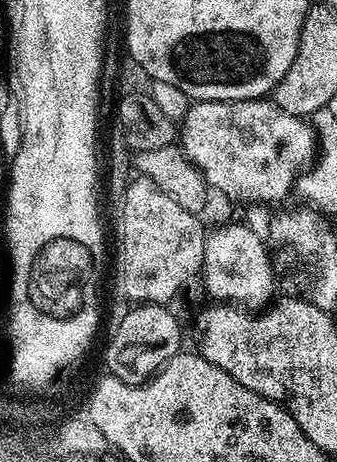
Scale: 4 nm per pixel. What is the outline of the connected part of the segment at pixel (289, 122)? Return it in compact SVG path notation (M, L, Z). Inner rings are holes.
M267 97L192 102L178 128L177 143L212 192L220 191L227 199L244 199L247 203L279 203L287 194L290 196L296 180L317 155L312 124L306 118L285 113Z

